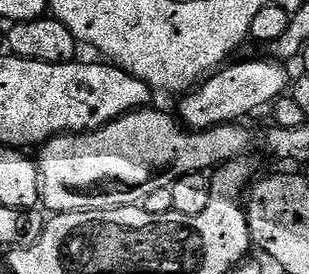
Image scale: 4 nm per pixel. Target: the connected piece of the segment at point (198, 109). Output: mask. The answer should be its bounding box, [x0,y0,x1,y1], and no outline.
[180,58,291,130]

